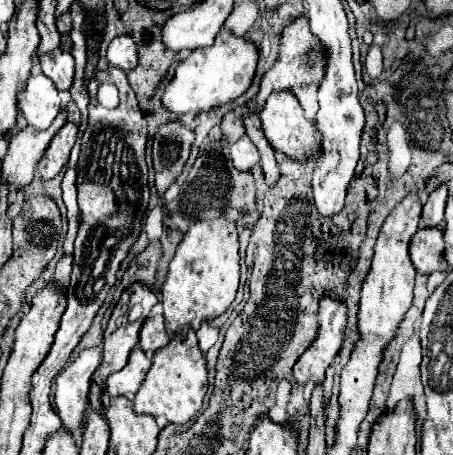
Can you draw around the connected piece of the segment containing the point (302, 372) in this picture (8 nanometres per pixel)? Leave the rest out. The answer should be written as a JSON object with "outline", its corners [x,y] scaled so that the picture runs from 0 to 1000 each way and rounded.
{"outline":[[[717,646],[704,659],[704,730],[687,760],[664,778],[656,800],[647,804],[647,826],[656,844],[678,844],[678,835],[695,835],[709,844],[717,831],[717,813],[735,796],[740,778],[753,765],[766,725],[766,668],[753,651]]]}

